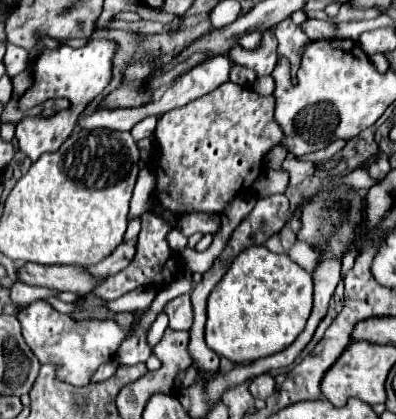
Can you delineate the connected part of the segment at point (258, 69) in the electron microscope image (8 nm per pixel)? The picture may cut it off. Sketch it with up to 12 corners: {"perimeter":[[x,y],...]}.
{"perimeter":[[266,30],[262,46],[250,52],[242,46],[228,56],[266,76],[276,66],[276,36]]}

